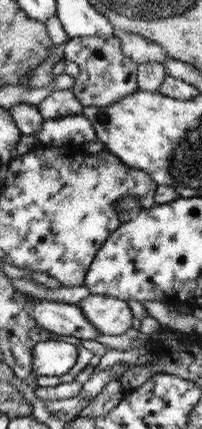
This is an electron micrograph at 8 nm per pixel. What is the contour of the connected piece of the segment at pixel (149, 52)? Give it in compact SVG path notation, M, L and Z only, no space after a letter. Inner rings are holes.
M119 32L114 36L120 40L120 50L124 56L138 63L158 62L164 64L166 54L154 42L134 33Z

